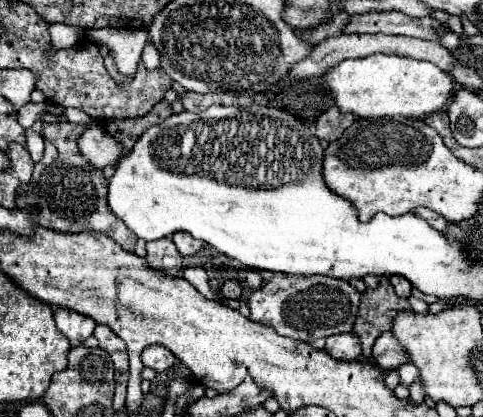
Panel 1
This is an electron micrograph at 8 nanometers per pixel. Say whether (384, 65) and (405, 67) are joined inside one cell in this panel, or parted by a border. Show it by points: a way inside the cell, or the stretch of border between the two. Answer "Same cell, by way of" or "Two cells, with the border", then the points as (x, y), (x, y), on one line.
Same cell, by way of (395, 67)

